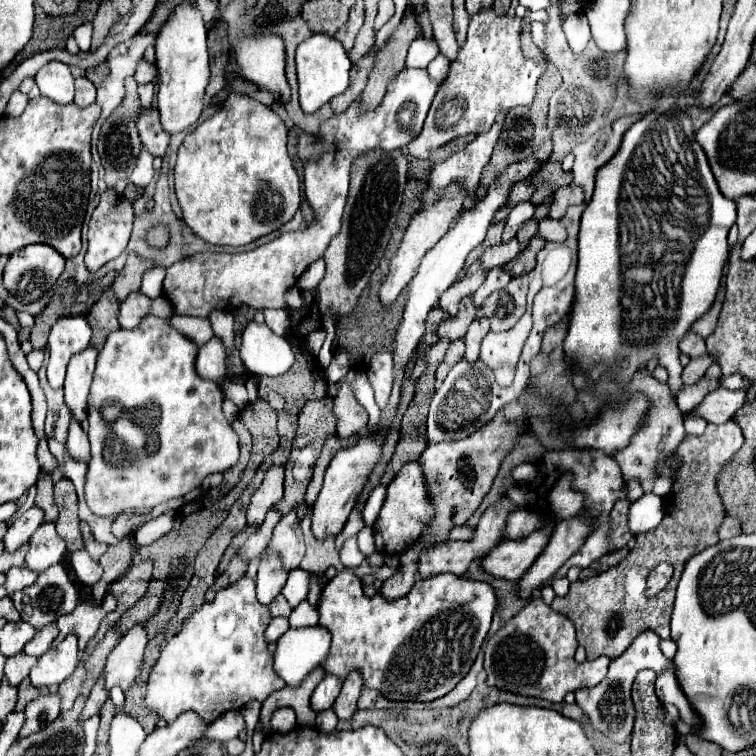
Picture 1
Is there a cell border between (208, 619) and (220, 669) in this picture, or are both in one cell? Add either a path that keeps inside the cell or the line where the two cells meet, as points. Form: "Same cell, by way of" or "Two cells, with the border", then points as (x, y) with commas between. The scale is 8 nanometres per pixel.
Same cell, by way of (216, 643), (230, 662)

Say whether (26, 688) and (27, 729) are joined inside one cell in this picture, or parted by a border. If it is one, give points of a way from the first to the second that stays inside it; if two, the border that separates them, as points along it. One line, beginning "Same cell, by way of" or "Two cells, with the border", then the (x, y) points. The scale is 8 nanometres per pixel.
Two cells, with the border (24, 713), (26, 706), (30, 702), (32, 702), (32, 700), (37, 700), (40, 696), (43, 695)

